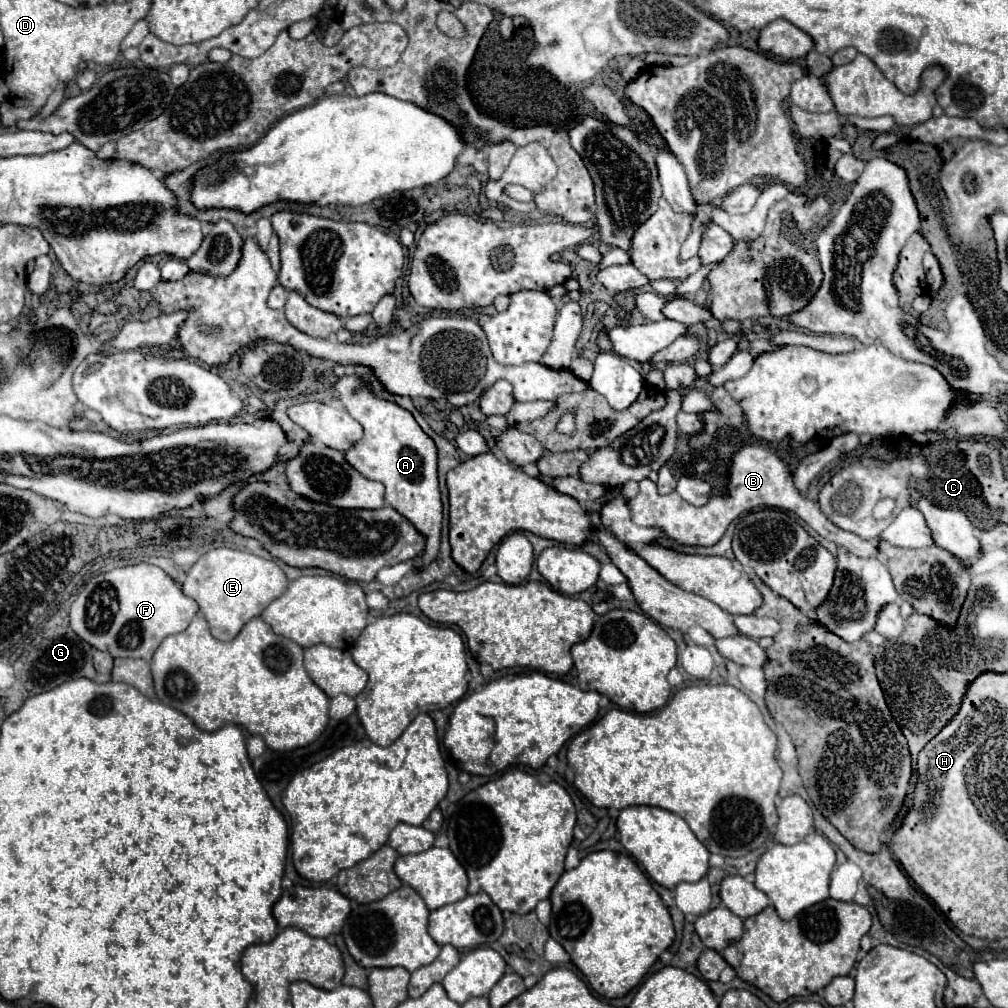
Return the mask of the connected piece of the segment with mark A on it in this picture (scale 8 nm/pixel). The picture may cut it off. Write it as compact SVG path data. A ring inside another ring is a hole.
M340 377L334 383L338 399L344 403L346 411L362 425L364 437L348 449L346 461L362 473L366 479L380 481L386 487L384 503L396 509L402 517L412 521L416 531L426 537L426 547L422 565L430 565L440 549L440 529L442 529L442 501L436 475L436 445L434 441L418 427L414 417L398 407L396 403L374 397L368 389L362 387L358 377Z

